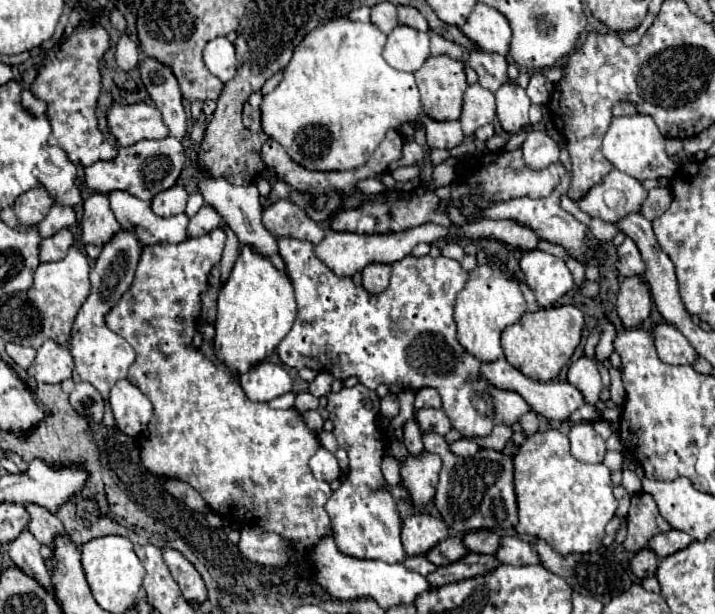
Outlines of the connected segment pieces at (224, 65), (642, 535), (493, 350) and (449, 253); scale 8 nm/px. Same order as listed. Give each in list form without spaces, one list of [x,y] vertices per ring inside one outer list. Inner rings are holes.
[[[218,36],[210,40],[204,48],[204,64],[222,82],[232,80],[238,68],[234,44],[226,36]]]
[[[638,492],[632,496],[630,512],[626,516],[628,536],[624,540],[624,548],[628,552],[638,552],[648,546],[650,538],[668,532],[672,526],[660,516],[654,498],[646,492]]]
[[[478,254],[478,268],[470,272],[468,284],[456,298],[454,320],[458,342],[466,352],[470,352],[478,362],[498,360],[502,356],[500,336],[506,326],[516,324],[526,312],[526,300],[522,296],[520,284],[508,276],[504,276],[498,268],[488,264],[486,254]]]
[[[448,241],[447,244],[441,248],[441,255],[460,262],[464,258],[465,253],[457,242]]]

